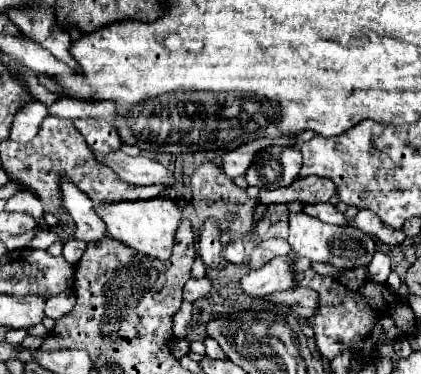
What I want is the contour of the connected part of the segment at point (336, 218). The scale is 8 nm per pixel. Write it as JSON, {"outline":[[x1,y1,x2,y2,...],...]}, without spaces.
{"outline":[[333,202,307,204,303,212,305,212,305,214,309,214,309,216,319,218,321,222,329,222,329,224,349,224,349,222,351,222,343,212,339,212,339,210,335,208,335,204,333,204]]}

